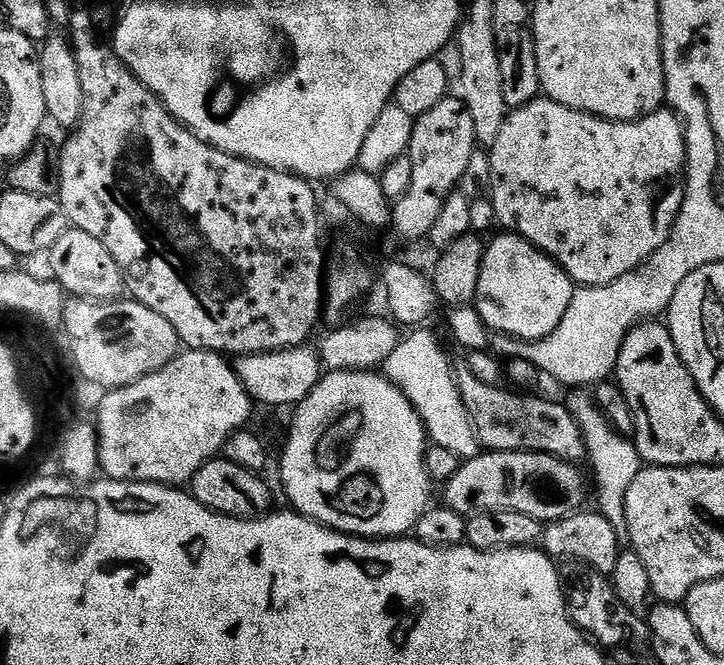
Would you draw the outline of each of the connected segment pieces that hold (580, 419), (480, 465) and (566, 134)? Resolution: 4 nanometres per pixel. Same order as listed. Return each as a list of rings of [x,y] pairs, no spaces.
[[[576,394],[570,403],[572,417],[578,422],[578,426],[584,435],[584,444],[588,447],[587,459],[592,460],[592,472],[594,477],[594,492],[600,495],[598,511],[614,526],[614,530],[622,538],[627,537],[626,526],[626,490],[630,490],[630,484],[634,478],[638,478],[642,461],[635,443],[629,437],[619,434],[612,422],[601,412],[595,399],[588,394]]]
[[[484,450],[473,460],[463,461],[459,470],[443,485],[443,503],[466,518],[480,512],[514,510],[542,522],[551,522],[585,507],[588,492],[590,496],[590,480],[586,472],[585,476],[580,466],[550,454]]]
[[[537,98],[526,106],[509,111],[506,122],[502,122],[502,131],[498,133],[498,142],[490,145],[490,152],[492,152],[492,208],[496,211],[497,222],[504,227],[501,229],[528,240],[535,248],[542,249],[550,259],[558,261],[576,286],[609,284],[647,264],[650,257],[670,238],[672,227],[682,210],[685,168],[688,162],[687,142],[684,137],[683,120],[668,106],[661,108],[659,112],[651,112],[641,120],[615,121],[604,120],[601,116],[592,116],[582,110],[574,110],[570,106],[562,106],[547,98]]]

